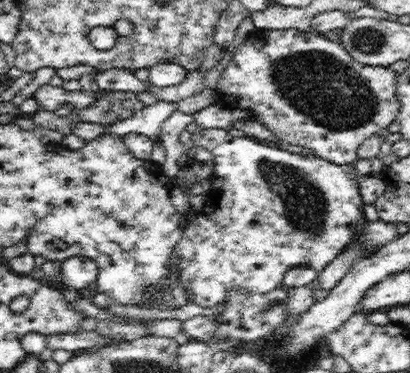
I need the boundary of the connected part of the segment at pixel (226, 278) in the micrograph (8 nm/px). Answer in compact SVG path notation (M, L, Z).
M230 127L202 128L200 133L192 133L191 141L194 146L203 147L206 151L209 151L212 156L214 161L213 173L210 177L212 187L209 194L204 198L201 211L192 216L188 229L184 231L182 239L176 245L171 265L175 263L180 264L180 268L182 268L182 282L184 282L187 291L194 293L194 303L197 303L200 307L216 307L216 305L220 305L224 301L232 302L232 299L234 297L237 298L238 295L246 297L247 301L253 301L259 295L266 295L266 293L272 293L278 291L278 289L285 288L284 281L286 275L293 272L294 269L313 269L320 274L330 264L333 264L338 257L342 257L346 253L354 252L353 263L356 264L358 261L369 260L370 257L378 255L384 249L384 244L374 244L373 241L362 244L362 240L365 240L365 237L361 237L362 231L371 221L366 217L367 203L362 200L362 193L360 193L360 181L362 181L364 175L354 165L336 165L319 159L312 154L291 153L281 150L279 145L274 145L264 140L257 140L247 135L236 137L236 135L232 135Z

